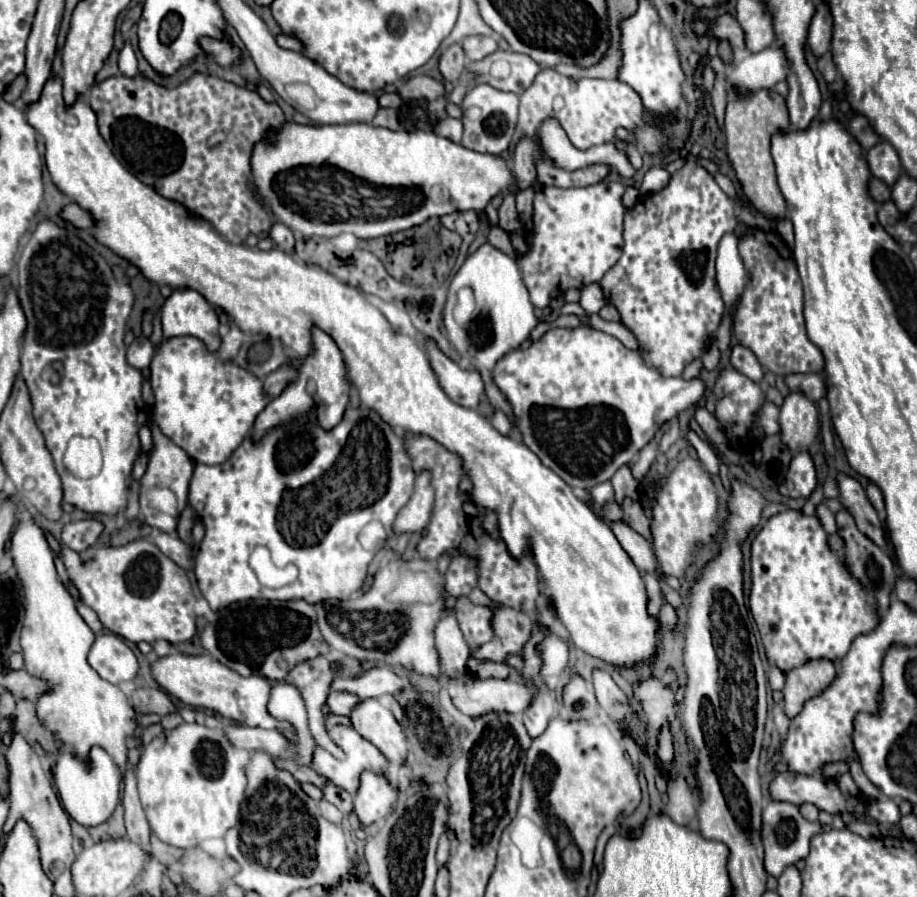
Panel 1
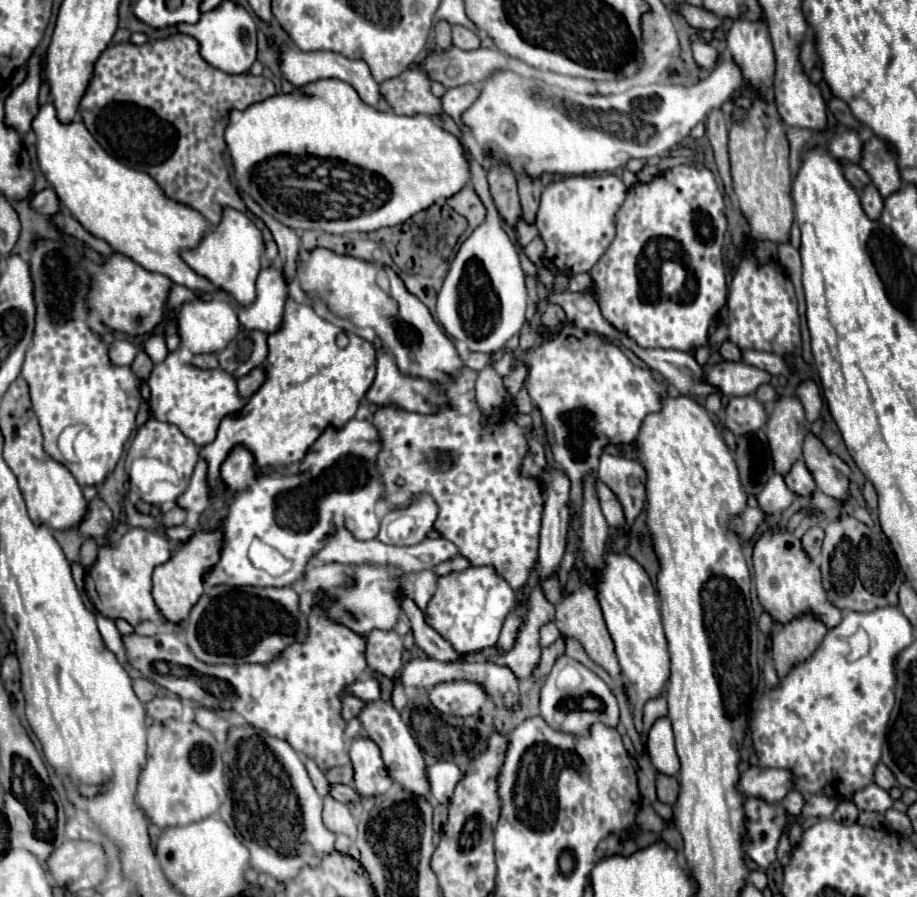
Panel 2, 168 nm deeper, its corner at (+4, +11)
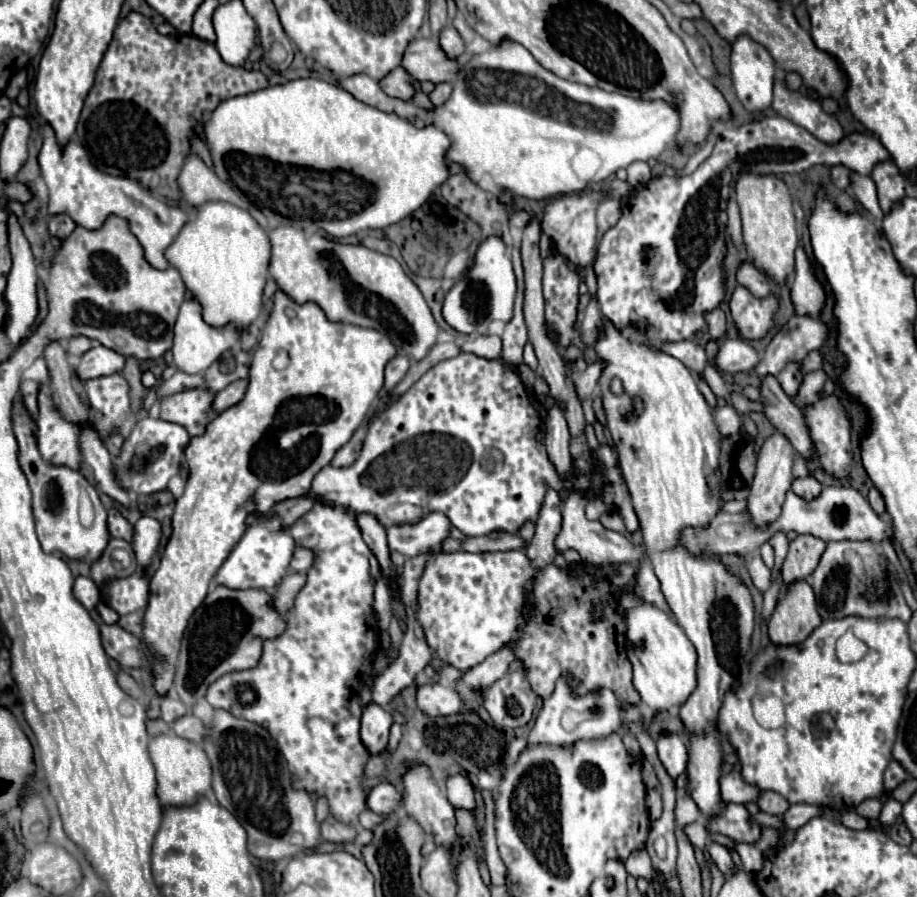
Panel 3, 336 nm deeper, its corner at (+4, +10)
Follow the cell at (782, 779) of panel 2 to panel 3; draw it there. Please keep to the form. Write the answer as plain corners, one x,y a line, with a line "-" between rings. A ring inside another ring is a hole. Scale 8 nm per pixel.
735,770
723,774
723,778
719,780
719,792
723,802
737,802
737,804
755,802
759,796
759,790
753,784
743,782
741,774

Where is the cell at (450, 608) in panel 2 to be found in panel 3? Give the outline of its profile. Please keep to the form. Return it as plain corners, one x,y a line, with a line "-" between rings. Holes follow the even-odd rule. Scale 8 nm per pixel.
521,550
481,554
437,552
429,556
427,566
423,570
423,578
419,578
417,620
425,632
433,656
459,670
469,670
477,666
487,656
509,644
513,654
521,660
523,672
527,674
531,688
543,700
553,694
555,682
561,676
571,676
573,680
579,680
573,692
575,696
597,694
601,688
609,688
615,692
621,708
639,706
641,698
631,682
631,662
627,662
627,622
623,622
623,610
619,606
621,590
627,584
635,584
635,570
631,564
591,568
579,562
569,574
567,568
557,568
555,564
535,568
527,554
-
527,588
533,590
531,616
523,614
523,608
529,602
-
595,604
601,606
599,620
593,616

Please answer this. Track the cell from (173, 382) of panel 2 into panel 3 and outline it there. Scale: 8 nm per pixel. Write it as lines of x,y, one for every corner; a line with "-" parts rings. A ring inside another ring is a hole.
205,388
185,390
161,400
161,418
181,424
189,436
199,436
205,432
205,426
209,422
211,402
213,394

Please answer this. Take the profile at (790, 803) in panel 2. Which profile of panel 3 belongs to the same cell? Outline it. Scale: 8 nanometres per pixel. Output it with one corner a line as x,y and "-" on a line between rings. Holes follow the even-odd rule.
761,792
755,804
759,806
761,812
773,814
773,816
781,816
789,808
789,802
781,794
775,794
775,792

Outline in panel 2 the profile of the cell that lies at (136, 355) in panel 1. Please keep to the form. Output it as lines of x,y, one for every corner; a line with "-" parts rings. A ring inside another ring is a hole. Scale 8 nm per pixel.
115,339
109,347
109,357
115,365
131,365
137,355
137,347
129,339

